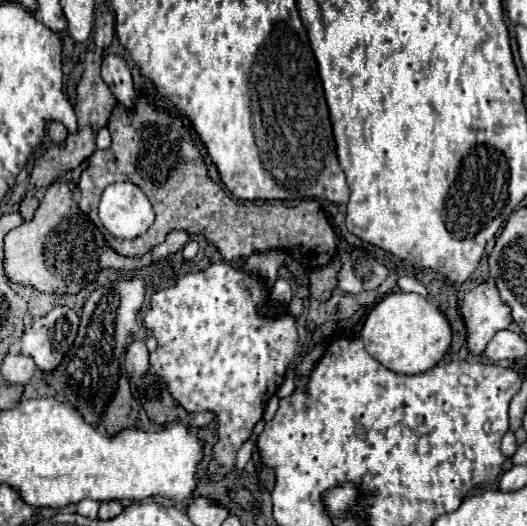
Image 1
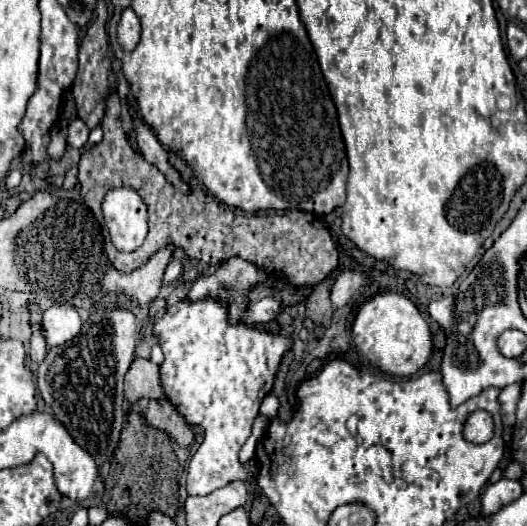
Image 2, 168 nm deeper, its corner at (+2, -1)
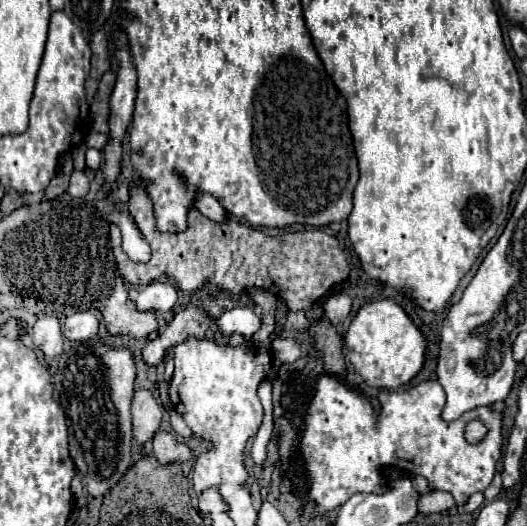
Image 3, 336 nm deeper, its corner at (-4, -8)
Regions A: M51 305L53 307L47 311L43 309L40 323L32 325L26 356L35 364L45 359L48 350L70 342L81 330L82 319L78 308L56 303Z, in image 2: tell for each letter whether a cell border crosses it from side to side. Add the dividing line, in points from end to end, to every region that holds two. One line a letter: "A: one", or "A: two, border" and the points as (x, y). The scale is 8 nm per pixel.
A: two, border (39, 323), (42, 337), (47, 350)

